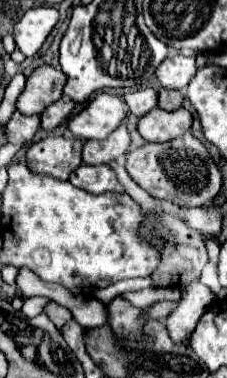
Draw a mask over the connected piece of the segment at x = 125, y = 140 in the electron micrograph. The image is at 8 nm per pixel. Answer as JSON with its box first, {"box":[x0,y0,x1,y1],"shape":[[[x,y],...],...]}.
{"box":[83,123,129,165],"shape":[[[121,123],[121,127],[117,127],[117,131],[113,131],[107,139],[103,139],[103,141],[91,139],[91,141],[83,143],[83,163],[85,165],[111,163],[119,155],[125,155],[127,147],[129,147],[129,133],[127,133],[125,125]]]}

